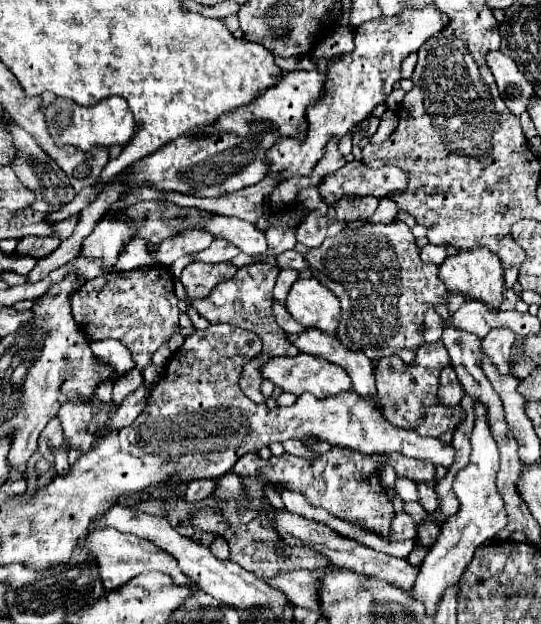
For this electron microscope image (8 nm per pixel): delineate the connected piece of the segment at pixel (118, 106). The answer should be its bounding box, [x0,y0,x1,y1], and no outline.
[46,98,134,150]

